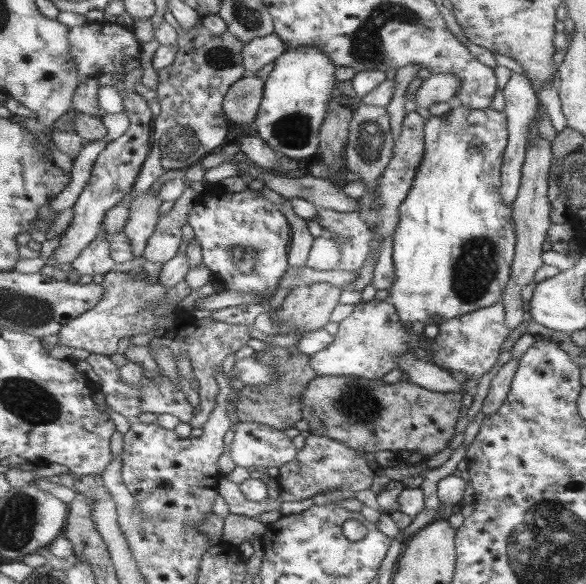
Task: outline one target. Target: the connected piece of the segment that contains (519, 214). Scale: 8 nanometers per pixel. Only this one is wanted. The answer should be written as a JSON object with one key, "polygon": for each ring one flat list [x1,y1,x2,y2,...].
{"polygon":[[537,138,530,142,527,152,521,187,513,206,513,220,517,230,517,253,513,262,513,274,509,285,504,291,503,303,506,308,506,326,511,332,524,322,526,310,524,310,524,300,522,300,522,290,534,281,536,272,544,266,543,254,545,253,544,243,548,240,548,230,550,230,550,198,548,198,548,184,550,184,550,159,551,142,544,138]]}

